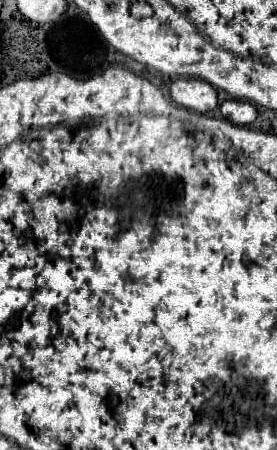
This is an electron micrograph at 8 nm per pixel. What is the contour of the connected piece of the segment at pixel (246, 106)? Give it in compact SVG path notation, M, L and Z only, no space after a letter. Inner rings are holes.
M224 100L220 104L220 114L230 120L232 124L240 124L240 126L246 126L246 124L252 124L256 120L256 108L250 104L250 102L244 102L244 100Z

